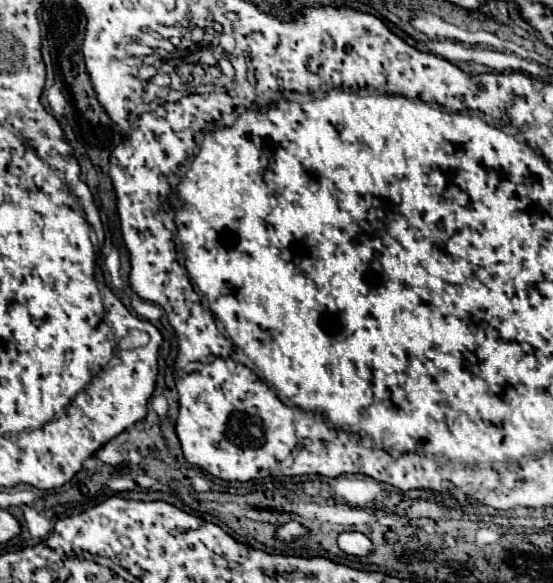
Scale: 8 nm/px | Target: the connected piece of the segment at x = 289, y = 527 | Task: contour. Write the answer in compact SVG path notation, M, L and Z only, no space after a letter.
M293 520L281 524L281 526L275 530L275 538L277 538L277 540L283 540L283 542L295 542L295 540L307 536L307 534L309 534L309 530L305 530L303 524L293 522Z

